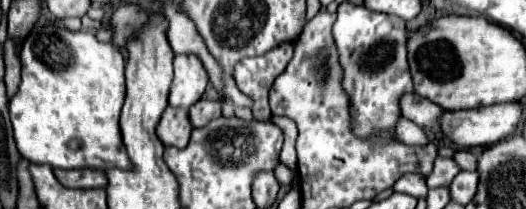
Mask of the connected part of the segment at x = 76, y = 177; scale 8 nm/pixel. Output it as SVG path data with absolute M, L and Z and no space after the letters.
M56 169L54 175L64 187L88 187L88 189L98 189L106 187L106 175L102 169L70 169L70 171L60 171Z

